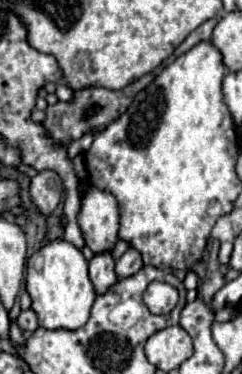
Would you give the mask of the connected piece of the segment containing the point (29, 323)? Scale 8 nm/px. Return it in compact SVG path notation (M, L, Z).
M22 310L22 314L18 316L18 326L22 328L22 330L36 330L38 328L38 316L36 316L36 312L32 312L32 310Z

